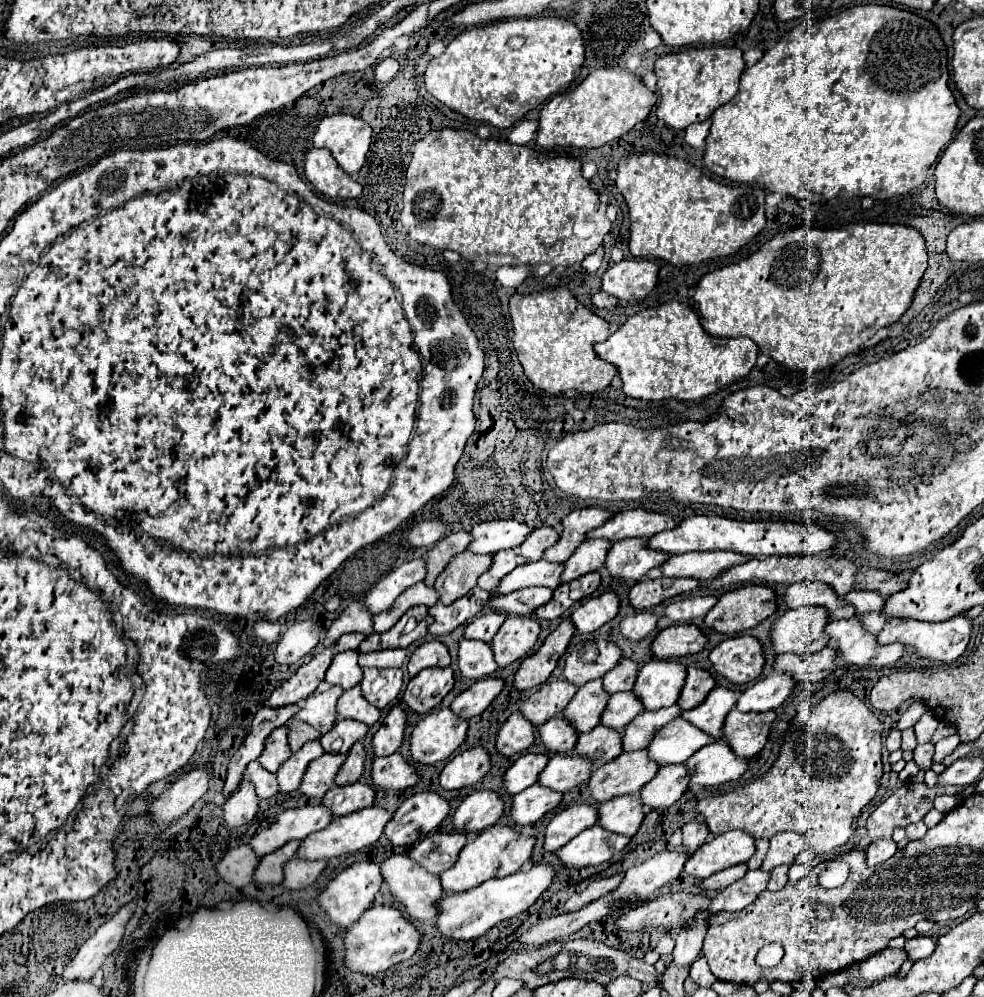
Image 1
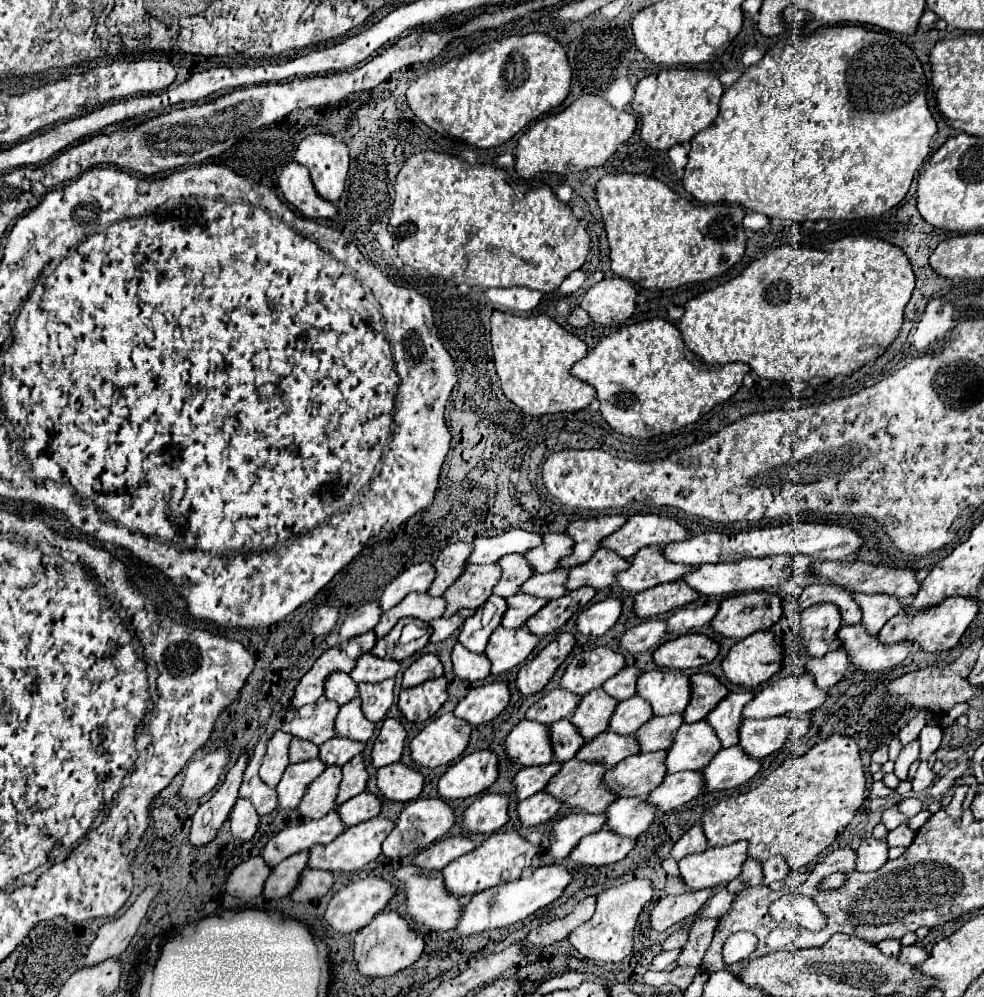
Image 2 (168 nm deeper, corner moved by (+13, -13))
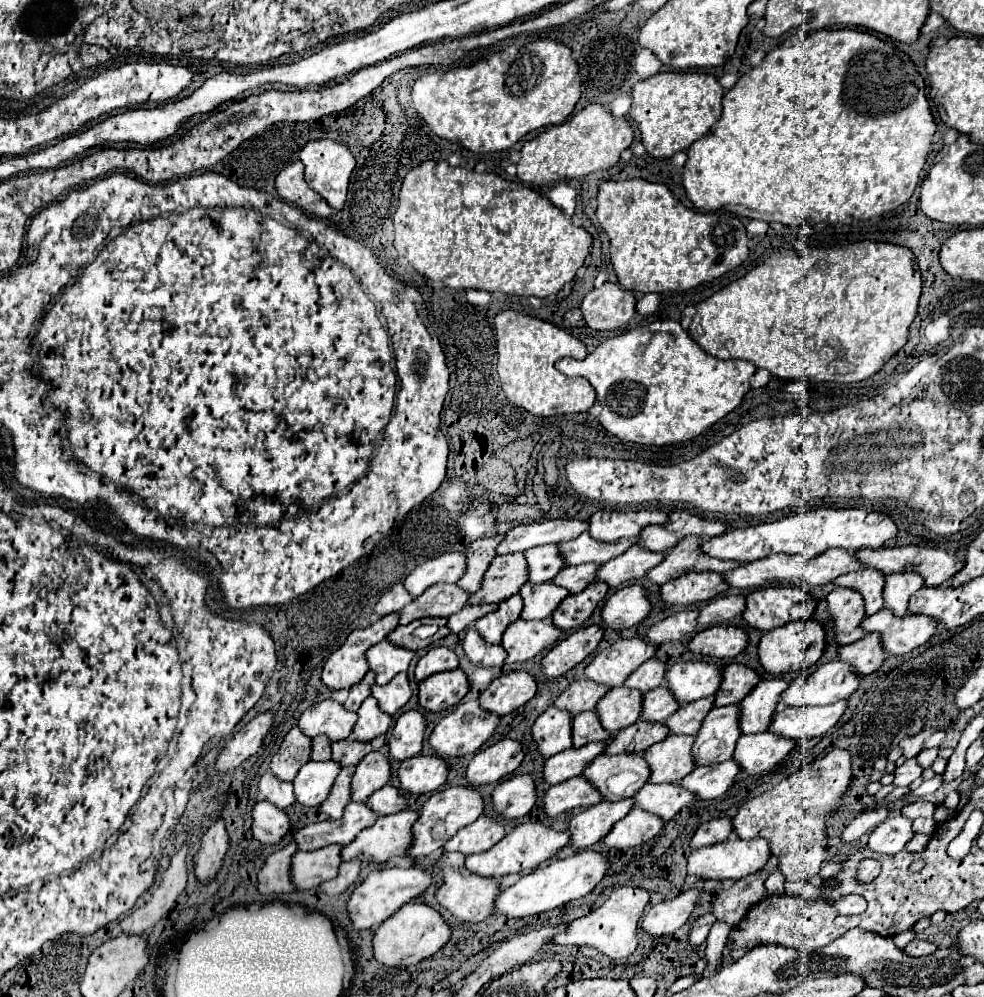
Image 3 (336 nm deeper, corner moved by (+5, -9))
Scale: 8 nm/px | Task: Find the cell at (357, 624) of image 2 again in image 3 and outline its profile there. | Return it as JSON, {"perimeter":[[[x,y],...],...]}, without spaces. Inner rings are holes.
{"perimeter":[[[397,583],[397,585],[393,585],[389,591],[385,591],[383,595],[381,595],[381,599],[377,601],[377,605],[373,607],[373,613],[377,615],[377,617],[385,617],[385,615],[389,615],[389,613],[397,613],[397,611],[401,611],[407,603],[411,603],[413,601],[413,597],[405,591],[405,587],[403,587],[403,583]]]}

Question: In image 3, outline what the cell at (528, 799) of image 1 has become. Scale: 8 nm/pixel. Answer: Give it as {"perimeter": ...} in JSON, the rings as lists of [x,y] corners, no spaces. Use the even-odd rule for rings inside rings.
{"perimeter":[[[573,777],[545,791],[543,811],[549,817],[555,817],[569,809],[579,809],[579,807],[587,809],[599,801],[601,801],[601,795],[597,795],[597,789],[593,789],[593,785],[589,785],[583,777]]]}

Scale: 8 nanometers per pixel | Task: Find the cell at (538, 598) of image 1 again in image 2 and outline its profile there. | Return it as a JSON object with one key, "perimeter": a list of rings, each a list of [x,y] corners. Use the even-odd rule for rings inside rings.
{"perimeter":[[[517,593],[513,597],[507,599],[507,613],[501,621],[503,627],[521,627],[525,625],[525,621],[529,617],[533,617],[543,605],[547,603],[547,599],[535,597],[535,595],[525,595],[525,593]]]}

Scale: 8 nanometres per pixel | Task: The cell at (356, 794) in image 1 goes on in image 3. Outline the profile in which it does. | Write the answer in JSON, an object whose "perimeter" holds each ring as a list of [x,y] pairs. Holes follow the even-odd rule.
{"perimeter":[[[383,785],[365,803],[377,815],[391,815],[391,813],[397,813],[397,811],[401,811],[401,809],[407,807],[407,801],[391,785]]]}

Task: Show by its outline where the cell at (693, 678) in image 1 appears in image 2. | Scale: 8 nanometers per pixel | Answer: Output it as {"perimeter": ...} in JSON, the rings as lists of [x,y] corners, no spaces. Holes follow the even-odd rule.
{"perimeter":[[[697,673],[691,677],[691,701],[683,713],[685,723],[695,723],[705,719],[711,709],[717,707],[717,703],[729,693],[729,689],[725,685],[721,685],[717,681],[717,677],[709,675],[709,673]]]}

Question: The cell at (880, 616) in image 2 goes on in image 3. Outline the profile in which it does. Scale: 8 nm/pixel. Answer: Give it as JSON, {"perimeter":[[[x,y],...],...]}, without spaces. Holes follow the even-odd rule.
{"perimeter":[[[893,573],[885,577],[883,601],[885,609],[891,609],[895,617],[903,617],[907,613],[909,597],[923,587],[919,573]]]}

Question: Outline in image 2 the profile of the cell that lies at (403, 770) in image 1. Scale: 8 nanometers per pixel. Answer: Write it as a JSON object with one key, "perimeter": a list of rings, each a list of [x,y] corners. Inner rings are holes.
{"perimeter":[[[397,761],[377,771],[377,785],[387,799],[407,803],[419,797],[425,785],[425,777],[417,769]]]}

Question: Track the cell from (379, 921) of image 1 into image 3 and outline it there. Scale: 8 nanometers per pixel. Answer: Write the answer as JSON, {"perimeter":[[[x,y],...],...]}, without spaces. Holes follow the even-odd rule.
{"perimeter":[[[407,903],[403,905],[397,913],[393,913],[389,919],[385,919],[379,929],[373,935],[373,951],[375,951],[375,959],[381,965],[387,967],[407,967],[407,965],[417,965],[419,961],[435,955],[447,941],[449,941],[451,929],[447,927],[447,923],[443,921],[443,917],[423,905],[423,903]]]}

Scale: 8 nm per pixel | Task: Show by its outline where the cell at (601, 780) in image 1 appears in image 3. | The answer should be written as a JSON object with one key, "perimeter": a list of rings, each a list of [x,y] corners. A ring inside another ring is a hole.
{"perimeter":[[[667,735],[661,743],[651,745],[643,757],[649,765],[649,783],[679,783],[687,773],[693,771],[691,757],[693,737],[689,735]]]}

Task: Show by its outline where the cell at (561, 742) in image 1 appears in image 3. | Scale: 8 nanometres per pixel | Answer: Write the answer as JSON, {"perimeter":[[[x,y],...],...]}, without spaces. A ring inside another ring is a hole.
{"perimeter":[[[585,711],[573,717],[573,747],[583,747],[587,743],[609,741],[611,733],[605,731],[593,711]]]}

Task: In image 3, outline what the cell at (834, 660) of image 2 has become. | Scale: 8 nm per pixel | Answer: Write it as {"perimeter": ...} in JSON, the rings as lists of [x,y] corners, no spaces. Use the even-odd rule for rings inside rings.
{"perimeter":[[[869,633],[863,639],[839,647],[839,661],[847,661],[861,677],[873,673],[885,659],[881,639],[877,633]]]}

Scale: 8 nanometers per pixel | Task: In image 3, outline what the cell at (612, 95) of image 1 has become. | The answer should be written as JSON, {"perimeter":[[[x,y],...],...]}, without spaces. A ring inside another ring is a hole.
{"perimeter":[[[589,103],[579,113],[573,113],[565,123],[543,129],[521,147],[517,177],[523,183],[547,185],[553,181],[583,177],[599,169],[609,169],[619,161],[623,149],[633,143],[633,127],[625,117],[615,117],[599,103]]]}

